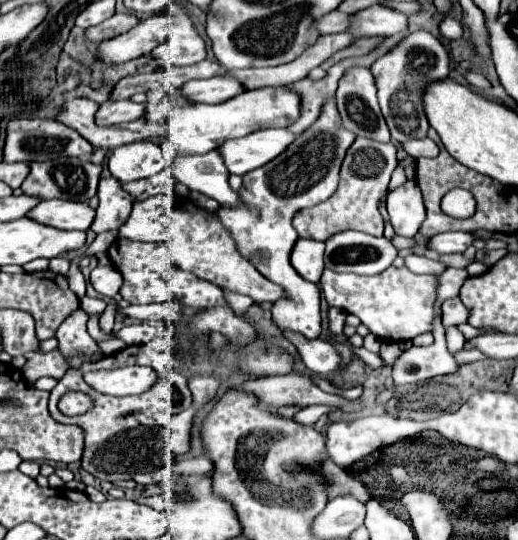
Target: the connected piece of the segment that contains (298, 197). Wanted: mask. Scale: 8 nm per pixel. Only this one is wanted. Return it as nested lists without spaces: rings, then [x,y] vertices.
[[[330,98],[322,106],[318,120],[304,130],[282,156],[276,156],[270,164],[256,168],[242,176],[240,196],[246,200],[246,208],[218,208],[220,222],[234,236],[238,250],[254,268],[270,282],[280,284],[286,296],[272,304],[272,320],[278,328],[290,328],[306,338],[320,336],[320,292],[316,284],[302,280],[302,276],[290,264],[290,250],[298,240],[292,228],[292,218],[298,210],[330,198],[338,188],[338,172],[346,150],[356,140],[356,134],[342,126],[342,118],[336,110],[336,102]]]

